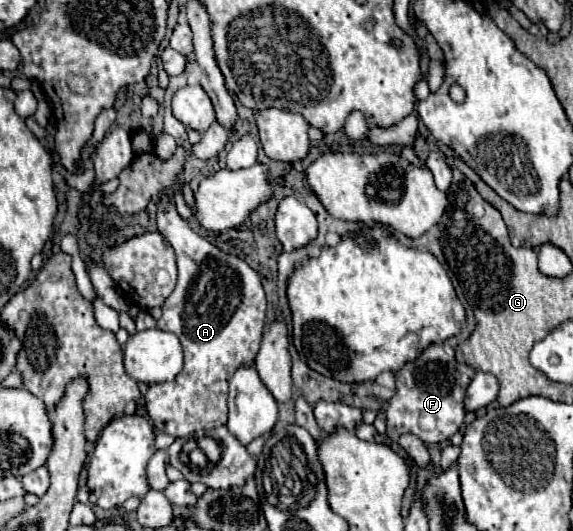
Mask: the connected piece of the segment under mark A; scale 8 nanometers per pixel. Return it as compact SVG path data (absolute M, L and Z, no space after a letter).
M161 195L157 199L157 223L159 223L159 233L175 249L179 267L179 281L175 291L165 301L161 327L179 337L185 351L185 365L181 373L175 377L175 381L163 385L157 383L149 387L145 395L145 409L157 431L173 437L185 437L193 435L193 431L213 429L227 423L229 379L233 377L239 365L253 365L253 359L259 351L263 323L265 323L265 293L257 271L251 269L241 257L223 253L215 245L211 245L205 237L197 235L187 225L187 221L179 217L175 203L171 201L169 195Z

